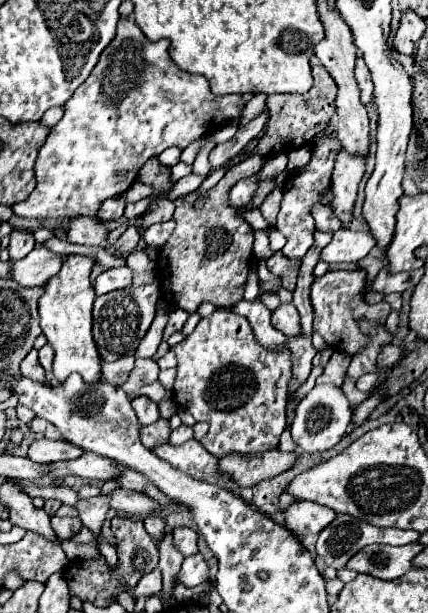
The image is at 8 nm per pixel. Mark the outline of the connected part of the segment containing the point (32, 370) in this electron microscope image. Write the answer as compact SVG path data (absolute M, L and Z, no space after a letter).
M31 349L29 355L23 359L23 363L21 363L21 373L23 373L25 377L37 377L35 381L45 381L45 371L43 371L43 367L41 367L39 361L37 361L37 349Z

